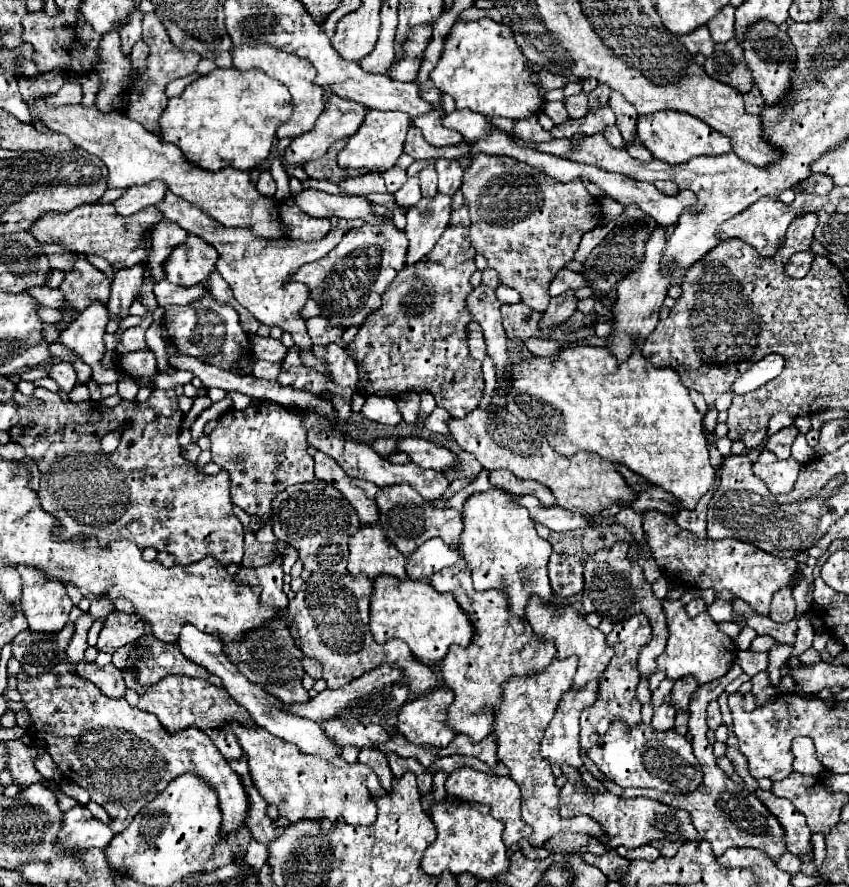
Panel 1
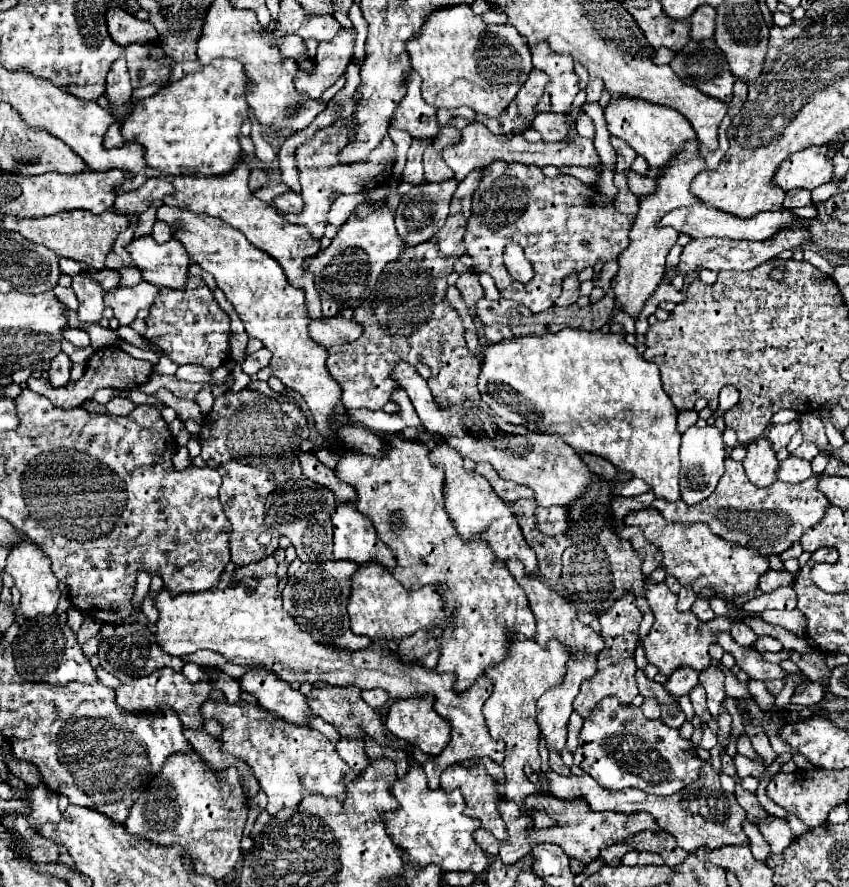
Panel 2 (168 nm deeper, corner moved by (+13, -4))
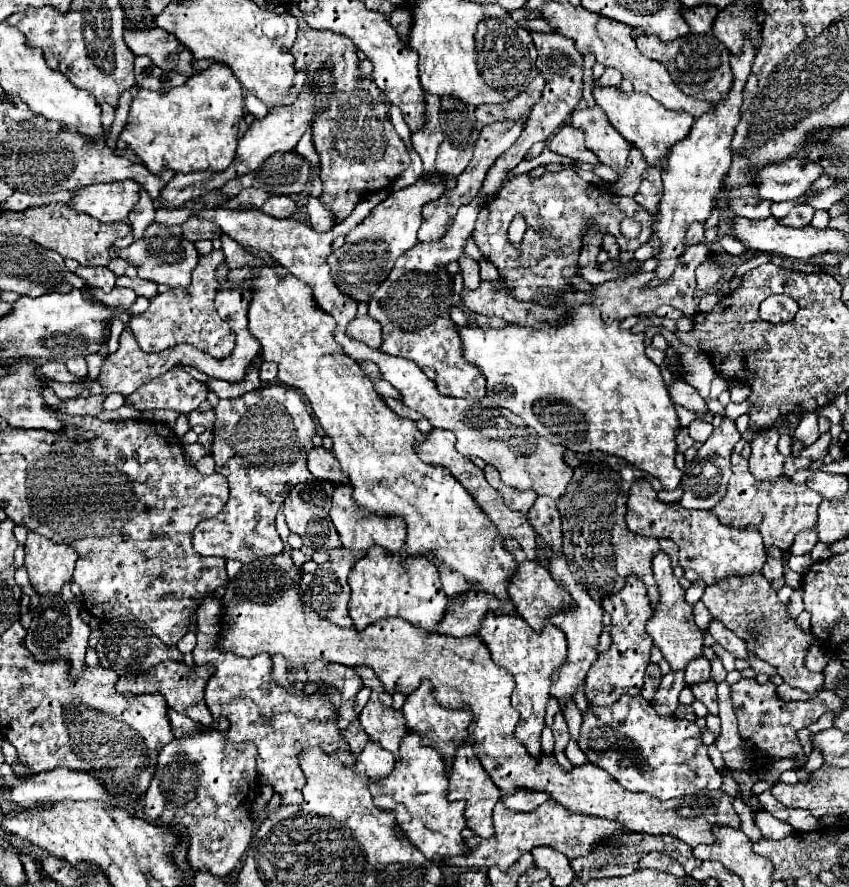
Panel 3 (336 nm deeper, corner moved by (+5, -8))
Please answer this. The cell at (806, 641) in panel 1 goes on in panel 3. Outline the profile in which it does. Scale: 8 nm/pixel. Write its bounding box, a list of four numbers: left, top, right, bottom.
[686,574,824,698]

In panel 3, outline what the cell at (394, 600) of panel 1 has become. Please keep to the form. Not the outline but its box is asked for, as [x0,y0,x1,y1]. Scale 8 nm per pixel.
[348,546,448,632]

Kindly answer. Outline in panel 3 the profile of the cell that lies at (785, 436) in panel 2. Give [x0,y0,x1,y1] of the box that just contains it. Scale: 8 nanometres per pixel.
[792,412,820,446]

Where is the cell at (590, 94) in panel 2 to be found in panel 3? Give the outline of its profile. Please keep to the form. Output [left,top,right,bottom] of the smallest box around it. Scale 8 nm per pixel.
[594,68,622,86]

